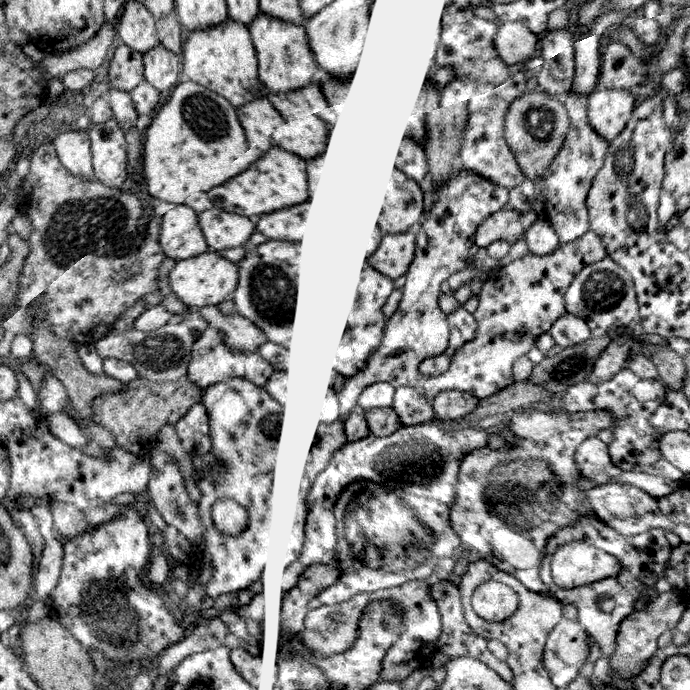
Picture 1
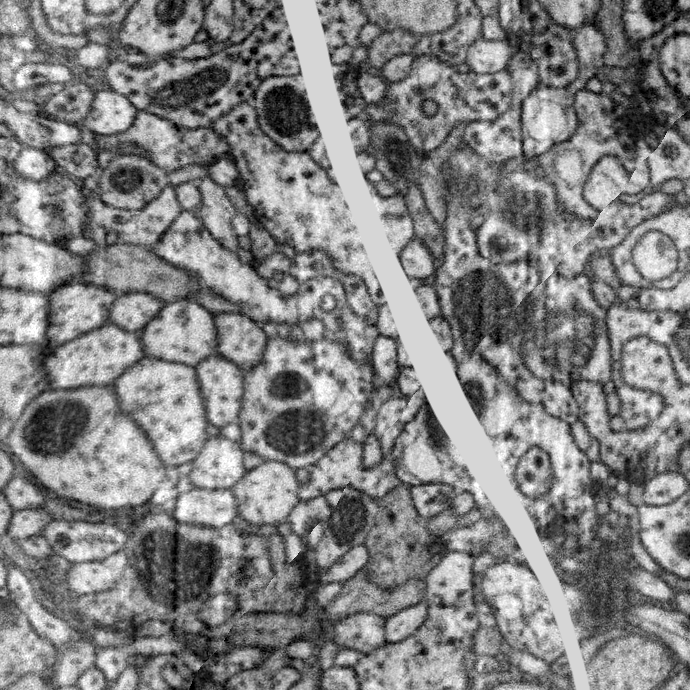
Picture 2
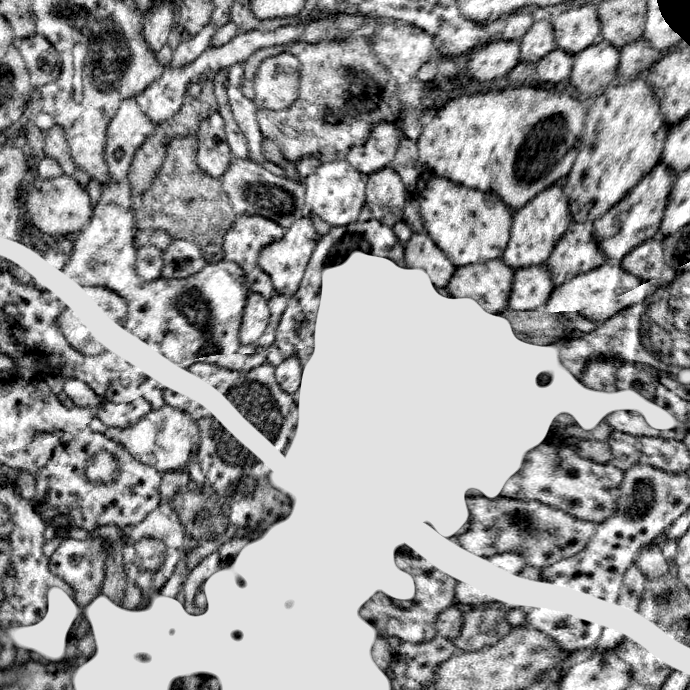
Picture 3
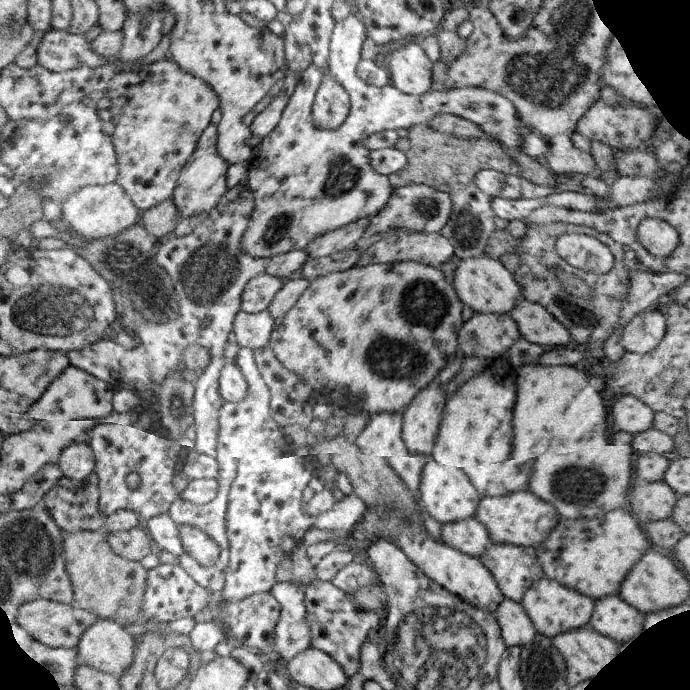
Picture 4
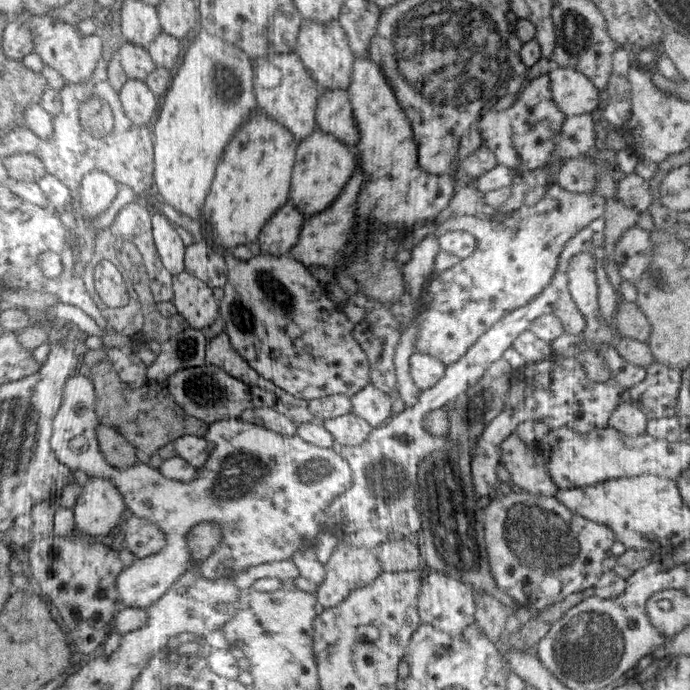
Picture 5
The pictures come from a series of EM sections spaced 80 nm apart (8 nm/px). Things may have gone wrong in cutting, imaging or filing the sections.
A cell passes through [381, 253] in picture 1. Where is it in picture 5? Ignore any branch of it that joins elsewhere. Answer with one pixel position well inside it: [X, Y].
[325, 234]

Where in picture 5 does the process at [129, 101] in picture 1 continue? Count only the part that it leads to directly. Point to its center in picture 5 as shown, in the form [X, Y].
[137, 62]

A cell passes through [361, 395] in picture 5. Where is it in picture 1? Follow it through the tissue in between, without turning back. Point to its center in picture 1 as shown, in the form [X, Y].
[413, 408]

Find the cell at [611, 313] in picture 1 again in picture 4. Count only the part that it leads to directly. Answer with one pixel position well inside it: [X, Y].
[207, 273]

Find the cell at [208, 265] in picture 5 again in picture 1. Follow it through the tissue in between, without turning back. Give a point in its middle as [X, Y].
[226, 230]

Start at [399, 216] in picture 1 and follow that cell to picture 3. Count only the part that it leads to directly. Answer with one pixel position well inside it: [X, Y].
[483, 289]

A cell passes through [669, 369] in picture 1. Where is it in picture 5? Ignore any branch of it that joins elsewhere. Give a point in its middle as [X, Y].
[628, 319]

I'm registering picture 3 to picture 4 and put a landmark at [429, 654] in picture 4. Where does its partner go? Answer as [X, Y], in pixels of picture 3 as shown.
[682, 343]

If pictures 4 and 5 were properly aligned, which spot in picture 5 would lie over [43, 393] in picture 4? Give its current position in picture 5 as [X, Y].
[601, 478]

